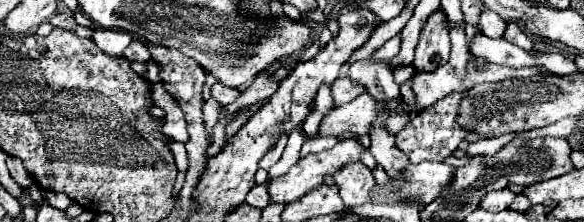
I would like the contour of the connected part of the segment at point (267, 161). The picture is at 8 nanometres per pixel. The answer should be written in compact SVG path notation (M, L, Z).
M282 135L281 139L277 142L277 145L267 152L264 157L259 162L259 167L269 170L273 165L275 165L281 158L282 153L287 145L288 136Z

